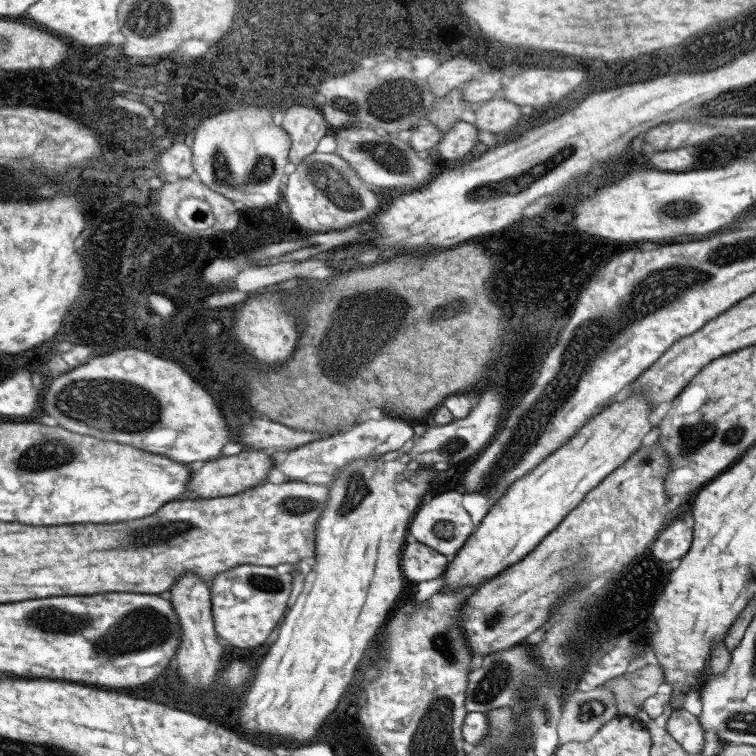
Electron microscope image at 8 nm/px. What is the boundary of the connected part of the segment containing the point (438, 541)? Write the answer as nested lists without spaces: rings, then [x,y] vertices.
[[[459,492],[437,494],[429,502],[421,504],[414,512],[407,532],[417,542],[445,555],[450,561],[475,529],[469,519],[469,514],[463,509],[464,499],[465,495]]]

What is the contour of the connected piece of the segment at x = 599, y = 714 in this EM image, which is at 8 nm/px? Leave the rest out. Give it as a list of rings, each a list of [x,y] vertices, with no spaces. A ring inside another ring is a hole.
[[[603,685],[587,692],[574,691],[561,707],[556,726],[558,744],[587,742],[603,724],[617,715],[612,692]]]

